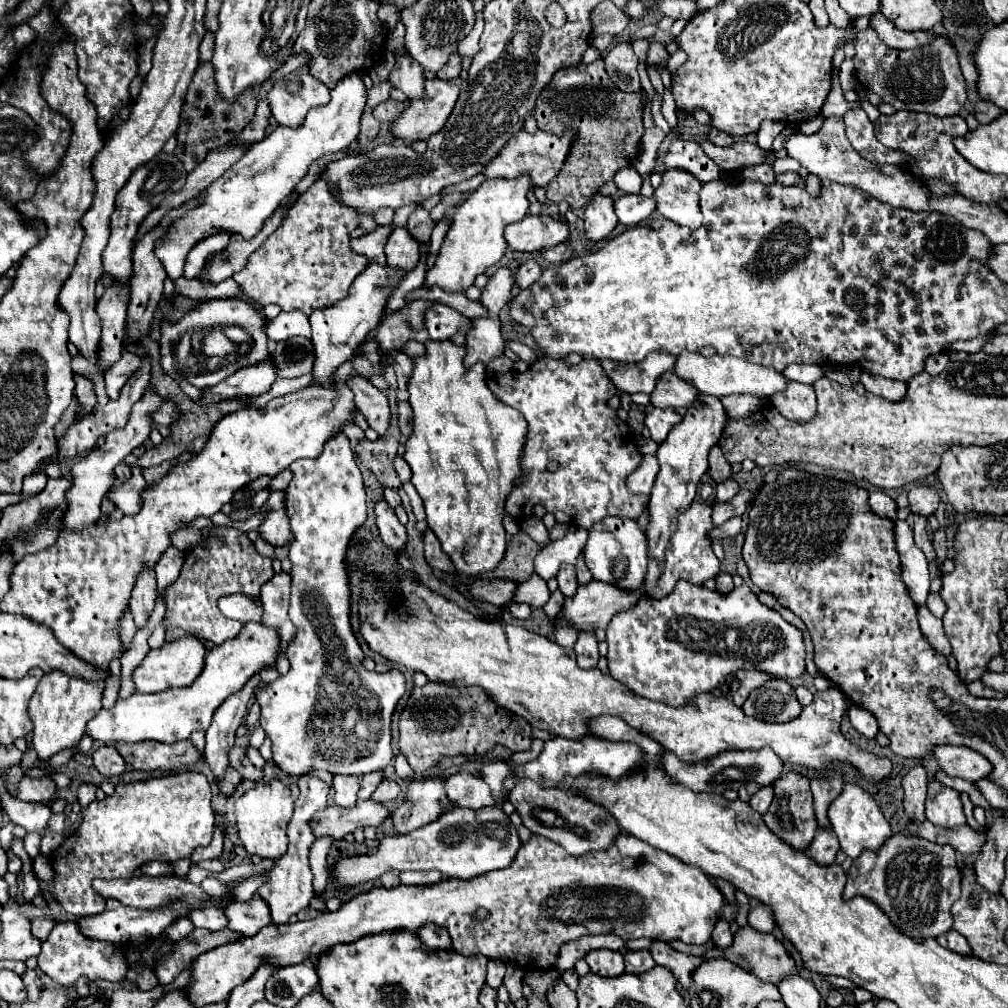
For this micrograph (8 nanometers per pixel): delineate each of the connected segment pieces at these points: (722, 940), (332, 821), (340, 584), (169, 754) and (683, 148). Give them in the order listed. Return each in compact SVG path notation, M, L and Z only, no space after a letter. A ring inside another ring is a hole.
M717 919L711 937L713 937L713 941L717 943L717 947L721 947L721 949L729 947L731 941L733 941L733 935L731 935L731 931L729 931L729 923L727 923L725 919Z
M373 799L357 801L355 807L347 809L339 809L337 805L333 805L325 811L319 811L311 819L311 831L315 837L331 837L335 841L341 841L347 833L353 833L359 827L379 827L389 815L391 809L387 805L375 803Z
M343 431L327 439L323 453L315 461L295 461L289 469L293 473L293 479L285 489L285 509L291 519L293 533L293 541L289 545L289 559L293 565L289 617L297 627L297 635L287 649L287 659L291 663L289 673L255 693L261 707L259 725L273 741L273 761L281 771L301 777L307 775L309 769L323 769L333 775L363 777L373 771L383 771L391 763L391 715L397 701L405 695L405 677L399 669L381 675L377 671L369 673L363 667L363 653L349 623L351 599L345 555L347 541L355 533L355 527L363 525L367 519L365 487L355 463L355 453ZM363 711L365 725L353 725L355 719L361 719Z
M143 741L139 745L115 745L127 765L135 771L179 771L197 763L201 757L195 753L191 741L175 741L163 745L157 741Z
M683 139L671 141L663 163L667 169L679 167L679 169L689 171L701 183L715 181L721 175L719 167L707 155L703 155L703 149L699 147L697 141L683 141Z

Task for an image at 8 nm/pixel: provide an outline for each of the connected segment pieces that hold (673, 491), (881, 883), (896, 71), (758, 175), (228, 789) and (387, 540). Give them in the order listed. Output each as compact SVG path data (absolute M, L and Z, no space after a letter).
M699 397L699 405L689 407L687 415L679 425L671 429L667 439L659 445L657 459L659 459L659 473L655 477L655 485L651 491L651 501L649 501L649 525L645 529L647 543L649 543L649 557L655 559L657 563L663 561L663 553L667 547L667 541L671 533L675 531L677 517L685 513L697 493L697 485L707 471L707 455L711 447L719 441L721 431L725 427L727 413L719 401L719 397Z
M889 837L881 849L865 849L851 865L843 899L863 895L879 905L901 933L915 939L937 937L951 929L951 905L959 899L961 873L951 845L935 845L925 839Z
M871 27L863 29L855 41L855 69L861 83L877 93L883 103L891 103L895 109L927 111L933 115L957 115L967 99L965 79L961 75L957 51L949 37L939 35L937 43L925 45L913 51L899 51L887 47Z
M765 163L743 169L743 171L741 171L741 177L743 177L745 181L749 181L749 179L751 179L751 181L765 183L765 185L769 185L769 183L773 183L773 181L775 181L775 175L773 175L771 165L765 165Z
M227 767L225 769L225 775L219 779L219 781L215 781L215 785L219 787L219 791L223 793L223 795L229 795L229 793L233 793L239 785L241 785L241 775L233 769L233 767Z
M381 499L379 505L375 505L375 515L377 515L377 527L383 543L395 553L403 551L407 545L407 531L395 517L393 509L385 503L385 499Z

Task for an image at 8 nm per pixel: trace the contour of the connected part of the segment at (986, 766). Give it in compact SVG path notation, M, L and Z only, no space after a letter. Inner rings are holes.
M941 745L933 749L939 767L951 775L961 777L969 783L977 783L979 779L987 777L993 771L993 765L977 751L969 747L955 747L955 745Z

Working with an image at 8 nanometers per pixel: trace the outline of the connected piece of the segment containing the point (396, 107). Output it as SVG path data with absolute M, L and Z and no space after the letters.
M387 99L387 101L379 103L379 105L373 109L373 117L379 119L381 123L391 123L395 117L399 117L399 113L401 113L403 109L405 109L405 103Z

